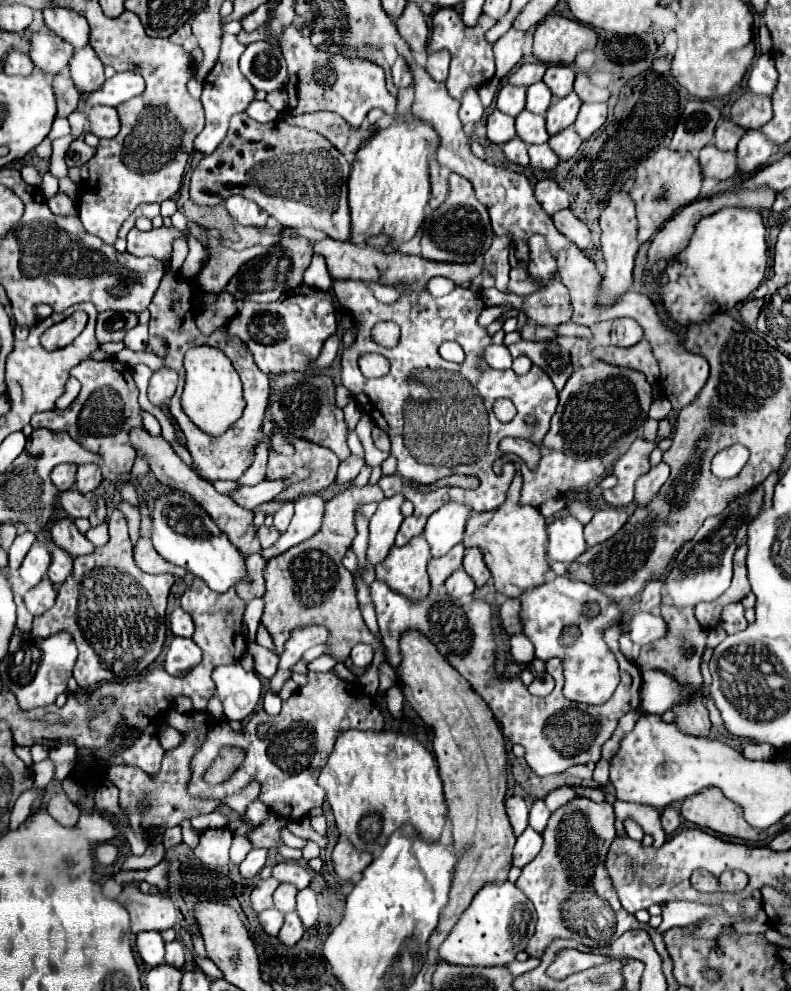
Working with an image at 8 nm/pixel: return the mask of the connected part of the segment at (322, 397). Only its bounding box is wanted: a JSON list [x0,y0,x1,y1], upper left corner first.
[269,373,349,461]

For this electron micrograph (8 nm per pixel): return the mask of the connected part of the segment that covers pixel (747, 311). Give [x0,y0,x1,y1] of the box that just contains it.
[739,299,763,325]

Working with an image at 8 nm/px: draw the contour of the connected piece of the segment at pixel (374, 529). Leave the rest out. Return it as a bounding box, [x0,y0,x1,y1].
[367,493,405,565]

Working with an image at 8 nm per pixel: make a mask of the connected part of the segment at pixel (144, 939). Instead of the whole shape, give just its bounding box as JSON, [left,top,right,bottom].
[137,931,165,965]

